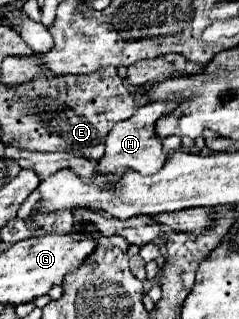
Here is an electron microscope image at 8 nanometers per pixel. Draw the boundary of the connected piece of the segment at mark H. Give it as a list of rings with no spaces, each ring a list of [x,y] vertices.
[[[180,97],[152,101],[148,105],[138,107],[130,119],[120,121],[106,139],[106,155],[98,161],[98,173],[124,173],[124,169],[132,169],[142,175],[158,173],[164,167],[164,157],[168,155],[162,149],[162,139],[156,137],[156,121],[172,113],[172,109],[176,109],[178,103]]]

